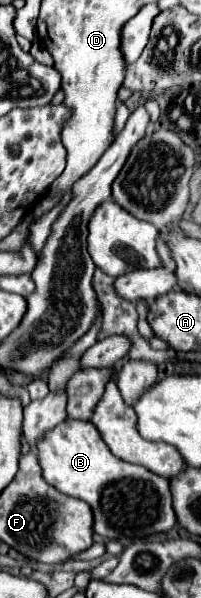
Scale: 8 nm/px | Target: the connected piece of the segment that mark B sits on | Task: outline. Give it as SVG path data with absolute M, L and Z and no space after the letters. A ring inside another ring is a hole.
M63 420L35 444L43 478L67 496L87 502L93 510L95 532L109 538L147 538L151 534L169 532L177 518L171 506L169 480L151 474L139 464L115 458L97 428L87 420Z

